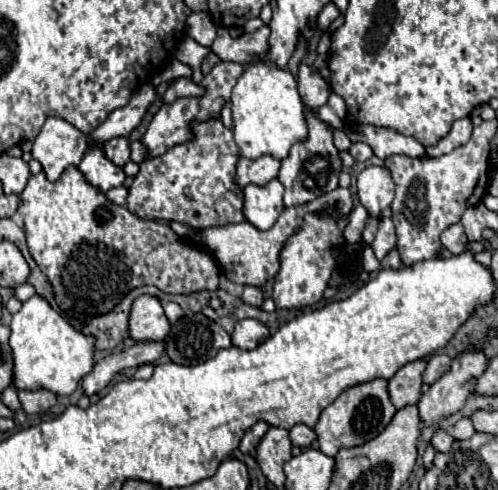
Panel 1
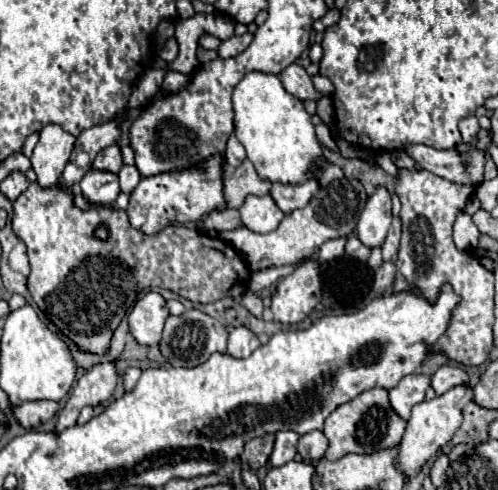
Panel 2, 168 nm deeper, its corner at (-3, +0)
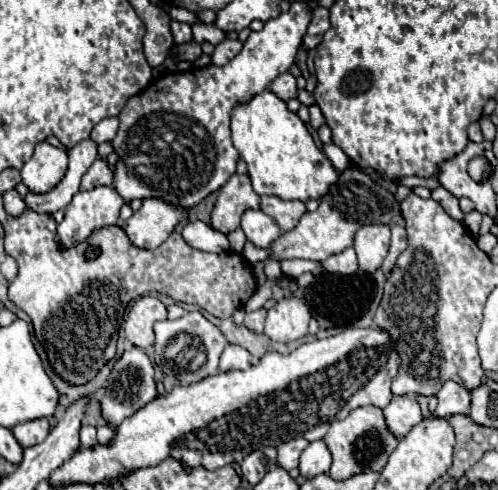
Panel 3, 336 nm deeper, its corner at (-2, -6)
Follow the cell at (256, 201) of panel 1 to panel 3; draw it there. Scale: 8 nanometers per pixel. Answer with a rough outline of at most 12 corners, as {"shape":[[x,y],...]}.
{"shape":[[247,210],[241,228],[259,248],[281,236],[277,222],[261,210]]}

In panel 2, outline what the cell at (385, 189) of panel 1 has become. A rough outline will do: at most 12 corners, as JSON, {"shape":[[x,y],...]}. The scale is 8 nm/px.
{"shape":[[378,188],[360,214],[356,236],[380,248],[392,222],[392,202]]}

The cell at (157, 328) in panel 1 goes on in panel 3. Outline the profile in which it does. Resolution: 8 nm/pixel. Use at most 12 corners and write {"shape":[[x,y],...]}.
{"shape":[[139,298],[125,320],[127,340],[153,346],[153,324],[167,318],[159,298]]}

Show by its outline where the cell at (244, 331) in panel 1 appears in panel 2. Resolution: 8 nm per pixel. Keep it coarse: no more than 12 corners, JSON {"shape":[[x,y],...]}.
{"shape":[[244,326],[232,328],[228,354],[248,358],[260,340]]}

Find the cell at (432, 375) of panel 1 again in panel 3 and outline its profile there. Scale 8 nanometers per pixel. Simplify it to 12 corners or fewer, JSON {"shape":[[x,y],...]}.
{"shape":[[449,380],[437,392],[437,416],[469,414],[471,394]]}

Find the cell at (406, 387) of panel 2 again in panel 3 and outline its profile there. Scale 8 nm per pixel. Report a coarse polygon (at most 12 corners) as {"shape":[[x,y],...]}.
{"shape":[[395,396],[383,414],[403,438],[423,418],[413,396]]}

